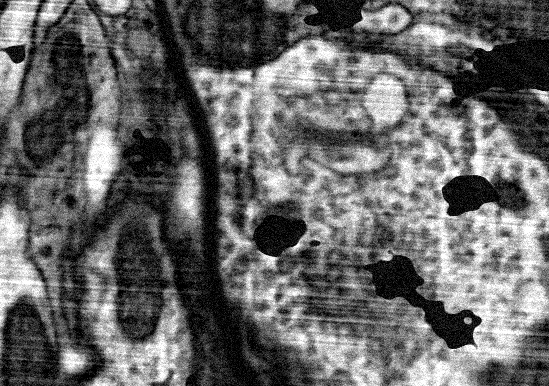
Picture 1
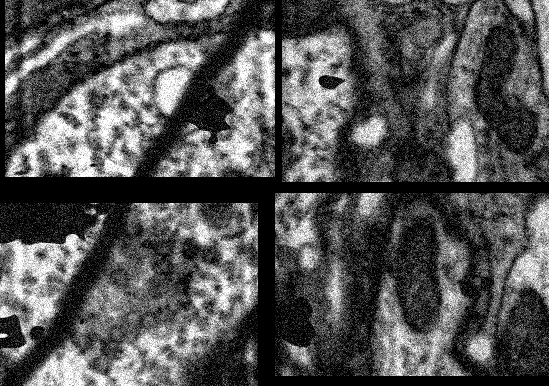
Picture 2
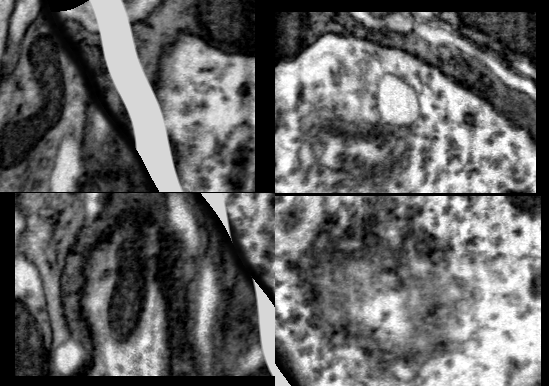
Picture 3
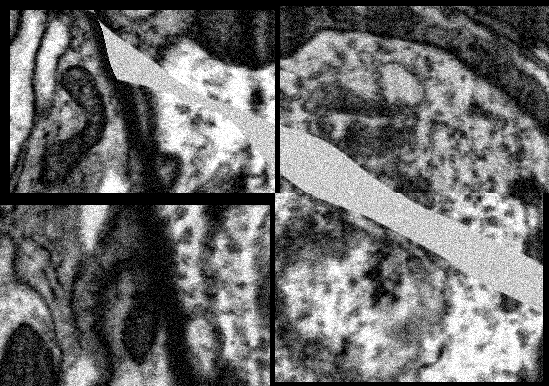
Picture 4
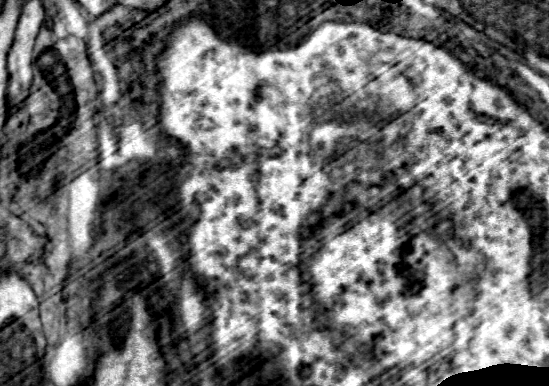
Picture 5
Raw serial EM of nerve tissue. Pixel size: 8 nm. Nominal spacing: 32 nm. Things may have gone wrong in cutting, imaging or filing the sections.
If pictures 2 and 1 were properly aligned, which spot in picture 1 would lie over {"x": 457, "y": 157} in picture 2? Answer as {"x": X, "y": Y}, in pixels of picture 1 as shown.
{"x": 104, "y": 170}

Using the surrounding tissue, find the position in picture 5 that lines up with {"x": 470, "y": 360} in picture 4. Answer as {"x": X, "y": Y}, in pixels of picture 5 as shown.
{"x": 496, "y": 348}

